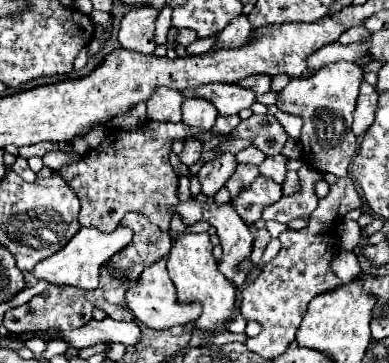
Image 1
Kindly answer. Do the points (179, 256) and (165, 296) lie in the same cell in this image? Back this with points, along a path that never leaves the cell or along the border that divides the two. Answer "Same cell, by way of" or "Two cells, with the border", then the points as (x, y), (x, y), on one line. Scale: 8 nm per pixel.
Two cells, with the border (167, 257), (168, 274), (172, 282), (175, 282), (178, 302), (183, 305), (199, 305), (199, 307), (202, 307), (200, 317), (196, 318), (192, 324)

